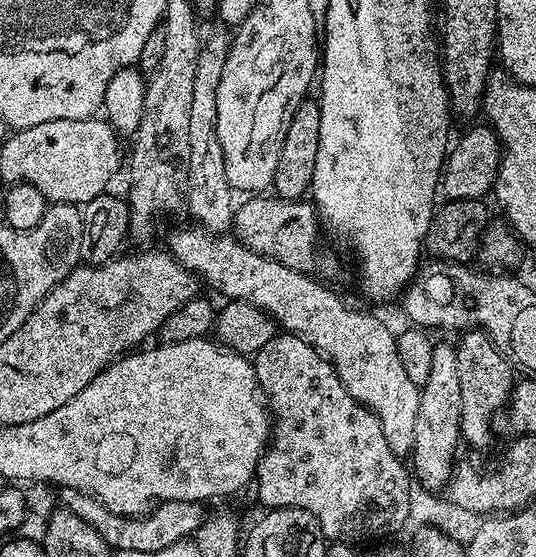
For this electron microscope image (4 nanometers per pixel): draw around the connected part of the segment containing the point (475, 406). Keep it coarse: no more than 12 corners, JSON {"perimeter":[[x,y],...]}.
{"perimeter":[[485,332],[455,344],[462,398],[460,439],[493,440],[515,369]]}

